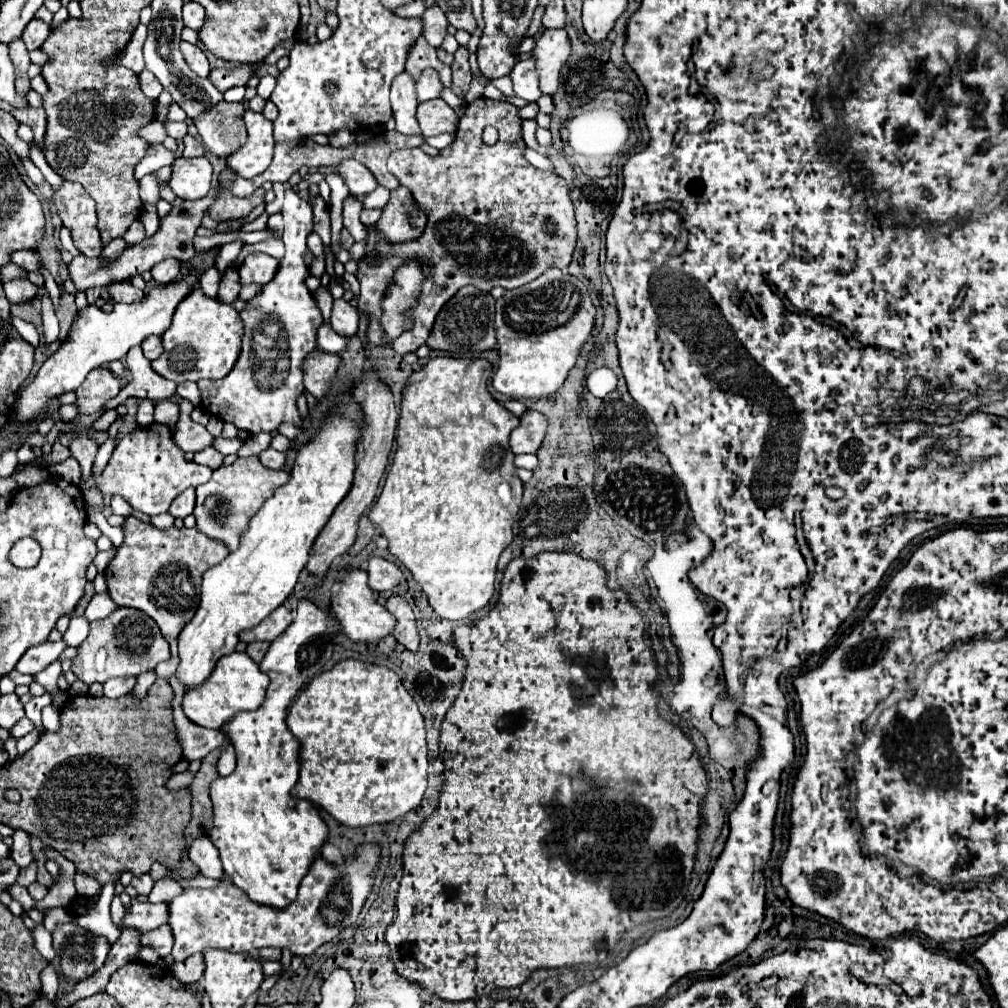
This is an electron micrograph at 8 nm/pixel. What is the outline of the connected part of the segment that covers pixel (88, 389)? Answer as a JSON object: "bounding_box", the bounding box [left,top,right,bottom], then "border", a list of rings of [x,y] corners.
{"bounding_box":[75,367,121,415],"border":[[[95,367],[87,379],[75,389],[77,409],[81,415],[97,413],[109,399],[113,399],[121,391],[119,381],[107,367]]]}

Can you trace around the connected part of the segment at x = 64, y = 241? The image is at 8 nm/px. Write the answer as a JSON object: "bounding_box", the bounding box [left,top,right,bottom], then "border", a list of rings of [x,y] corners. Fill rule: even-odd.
{"bounding_box":[59,228,80,257],"border":[[[61,228],[59,238],[63,248],[69,251],[73,257],[80,255],[79,250],[75,247],[73,240],[71,239],[71,234],[68,229]]]}

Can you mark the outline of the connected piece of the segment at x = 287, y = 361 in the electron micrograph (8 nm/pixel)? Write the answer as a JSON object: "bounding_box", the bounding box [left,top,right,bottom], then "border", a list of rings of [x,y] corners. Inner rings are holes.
{"bounding_box":[199,191,323,433],"border":[[[285,191],[283,203],[283,243],[285,255],[279,261],[279,269],[275,277],[263,285],[259,295],[247,301],[241,311],[243,321],[243,343],[241,355],[231,369],[231,373],[219,381],[203,379],[199,381],[199,391],[203,399],[203,409],[227,423],[233,423],[237,429],[245,429],[249,433],[273,433],[285,421],[293,425],[301,425],[297,411],[297,397],[303,393],[303,371],[301,363],[307,353],[311,353],[315,345],[315,329],[323,323],[321,311],[305,285],[309,277],[309,267],[305,263],[307,253],[307,237],[313,233],[313,213],[311,205],[297,195],[297,191]]]}

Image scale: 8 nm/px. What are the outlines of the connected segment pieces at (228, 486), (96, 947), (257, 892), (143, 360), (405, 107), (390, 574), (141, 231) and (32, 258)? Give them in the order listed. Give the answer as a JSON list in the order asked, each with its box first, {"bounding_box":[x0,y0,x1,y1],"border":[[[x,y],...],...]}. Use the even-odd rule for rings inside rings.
[{"bounding_box":[193,457,289,551],"border":[[[257,457],[237,459],[233,465],[215,469],[213,477],[205,485],[197,487],[197,505],[193,511],[193,515],[197,517],[197,529],[209,537],[225,541],[229,545],[229,551],[235,551],[243,527],[247,527],[247,521],[257,513],[263,501],[271,497],[271,491],[283,485],[287,477],[289,477],[287,471],[263,469]]]},{"bounding_box":[53,921,111,983],"border":[[[69,921],[55,925],[53,947],[59,951],[63,975],[77,983],[103,965],[111,945],[105,937],[79,927],[75,921]]]},{"bounding_box":[209,601,339,909],"border":[[[299,601],[295,611],[295,621],[275,639],[271,641],[269,651],[265,653],[259,669],[269,675],[271,683],[267,687],[267,695],[263,705],[257,711],[245,711],[231,717],[221,729],[229,737],[237,753],[237,767],[227,777],[217,777],[211,783],[211,803],[213,803],[213,827],[209,839],[219,849],[223,869],[231,877],[231,881],[243,889],[253,901],[269,907],[283,909],[297,897],[297,889],[301,879],[305,877],[311,861],[321,851],[327,839],[327,825],[319,817],[319,811],[309,801],[299,801],[291,797],[291,789],[299,777],[299,741],[289,733],[285,717],[291,699],[299,693],[299,689],[311,681],[331,659],[333,655],[333,637],[339,631],[339,623],[335,617],[325,613],[321,607],[311,601]]]},{"bounding_box":[127,347,177,401],"border":[[[135,347],[127,353],[127,367],[133,373],[133,379],[127,385],[131,393],[129,397],[143,397],[143,399],[153,399],[153,401],[175,397],[177,383],[159,377],[151,369],[151,361],[143,355],[141,347]]]},{"bounding_box":[391,73,421,135],"border":[[[399,73],[391,85],[391,107],[397,121],[397,131],[403,135],[421,135],[415,111],[415,79],[409,73]]]},{"bounding_box":[367,557,401,593],"border":[[[381,557],[369,559],[367,573],[369,573],[369,587],[379,593],[397,587],[401,581],[401,569],[395,563]]]},{"bounding_box":[123,221,145,245],"border":[[[135,221],[135,223],[129,227],[129,231],[125,233],[123,239],[127,241],[127,245],[141,243],[141,241],[145,239],[145,227],[143,227],[143,223],[141,223],[141,221]]]},{"bounding_box":[9,251,41,271],"border":[[[15,251],[9,257],[11,257],[11,263],[15,263],[17,267],[21,267],[25,271],[37,271],[41,265],[39,255],[33,251]]]}]

